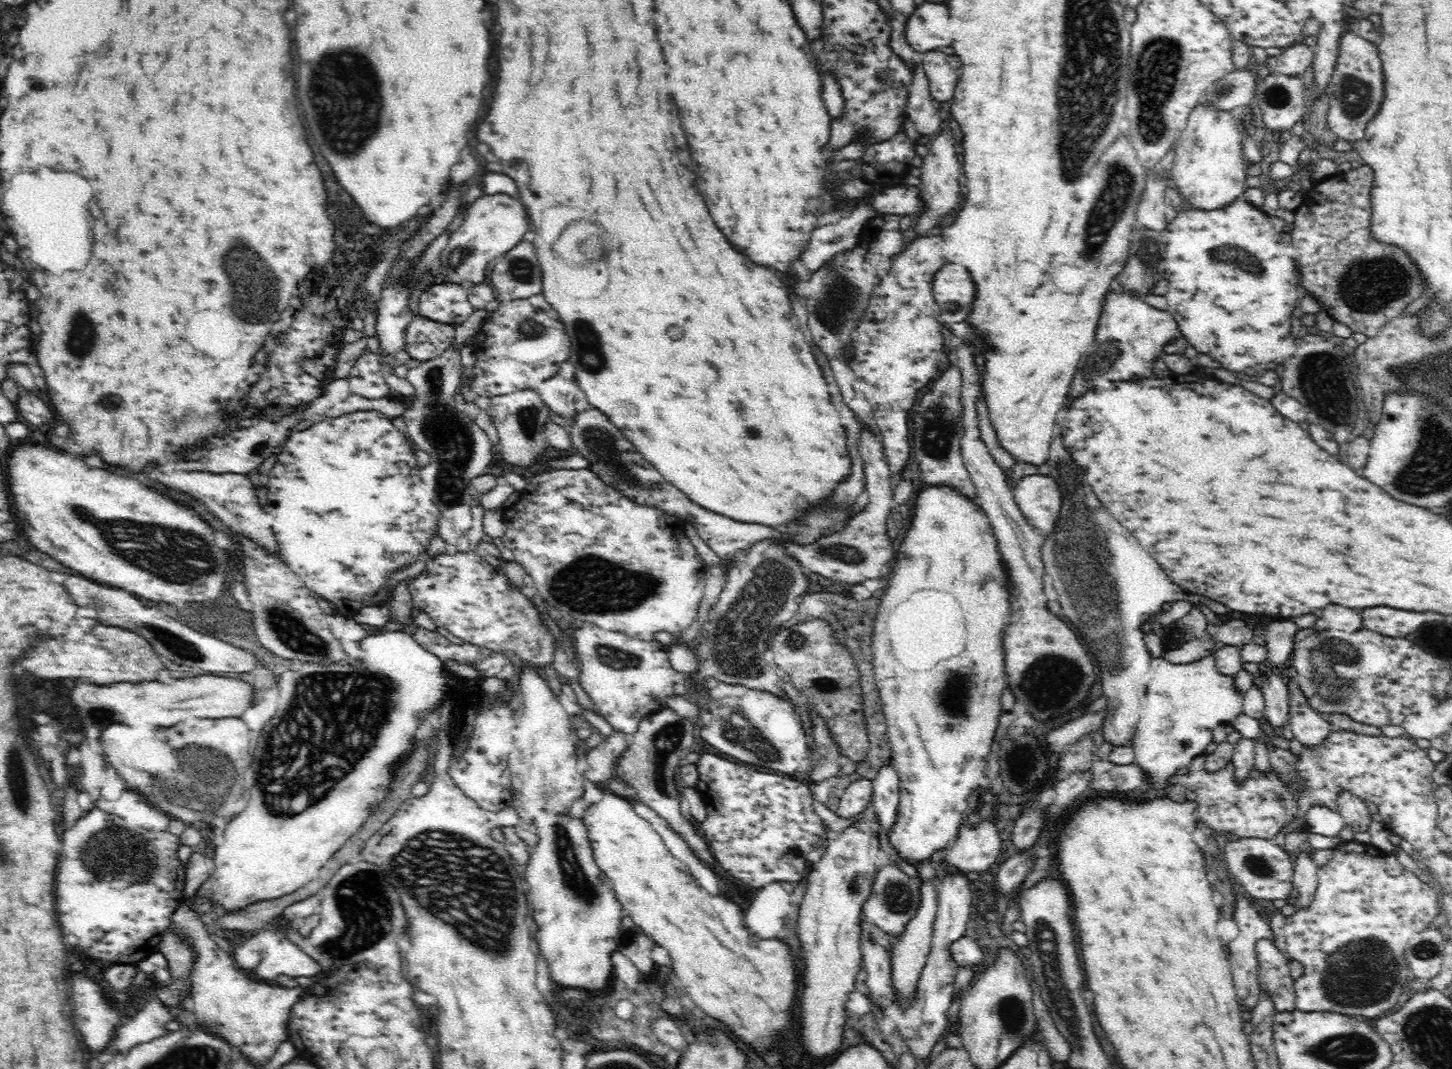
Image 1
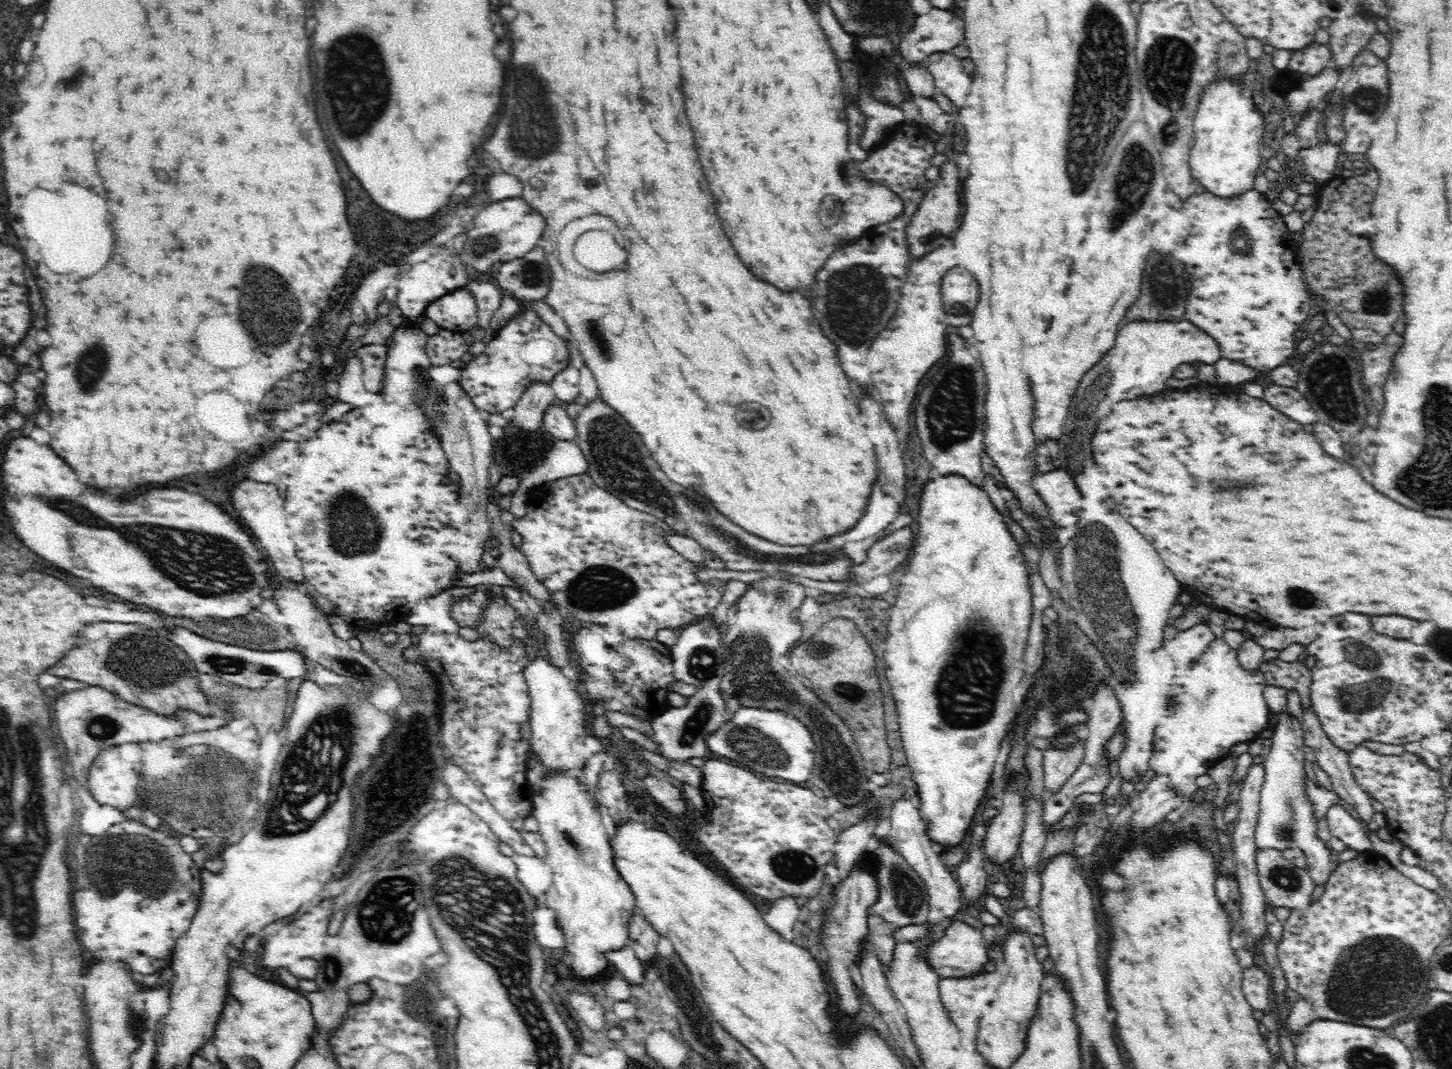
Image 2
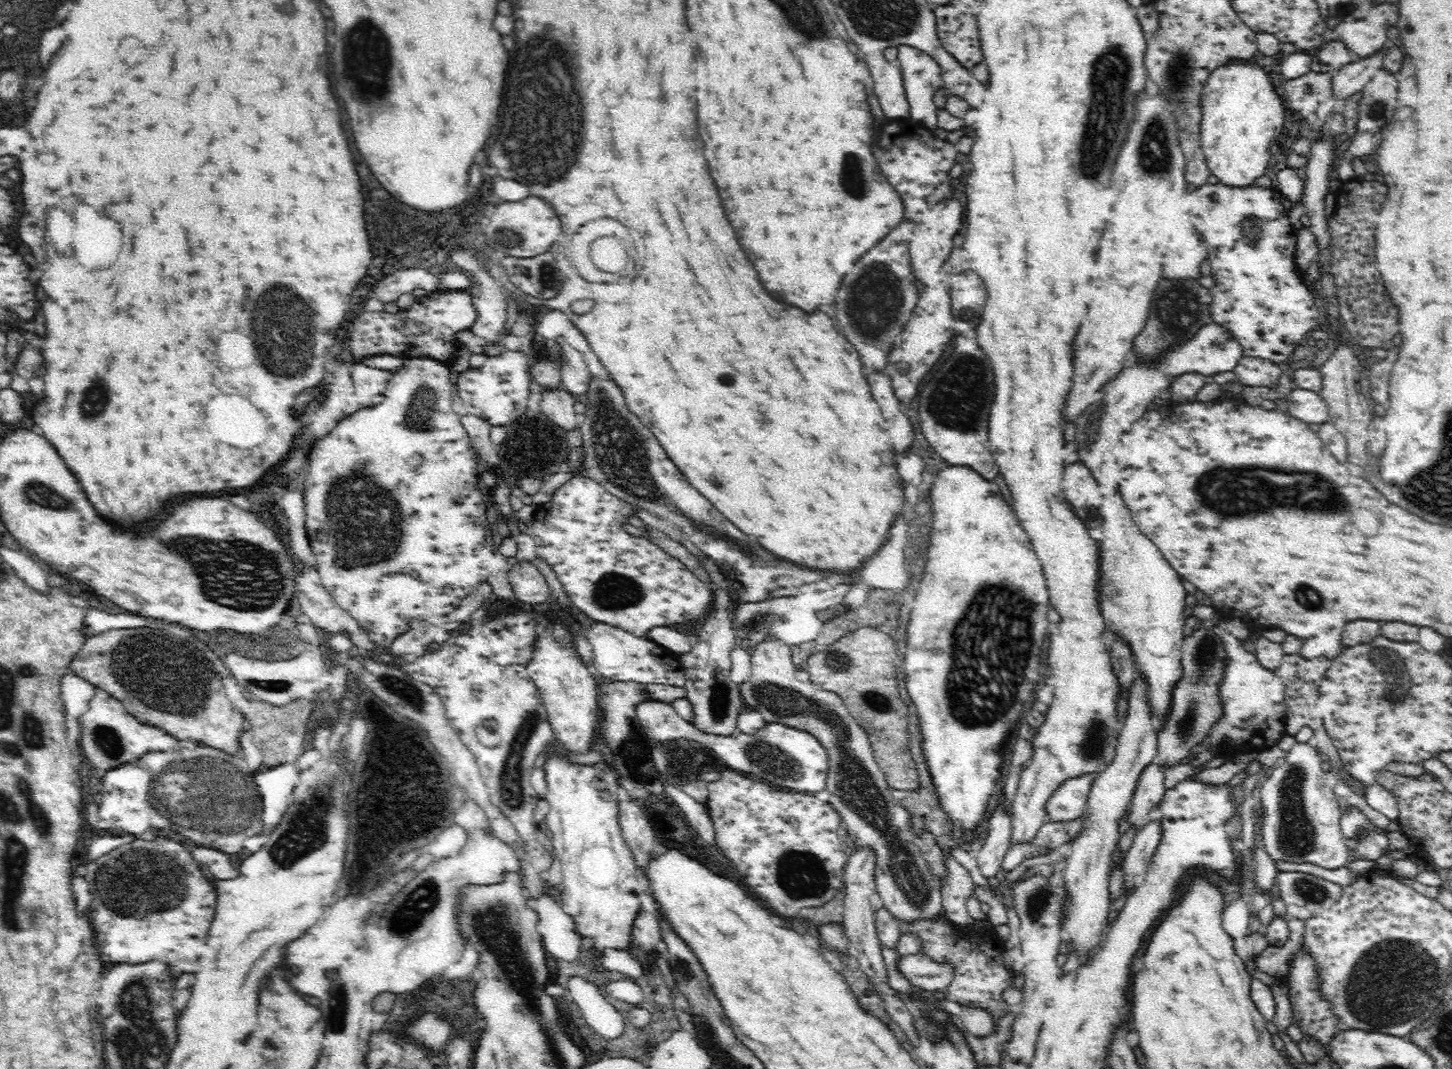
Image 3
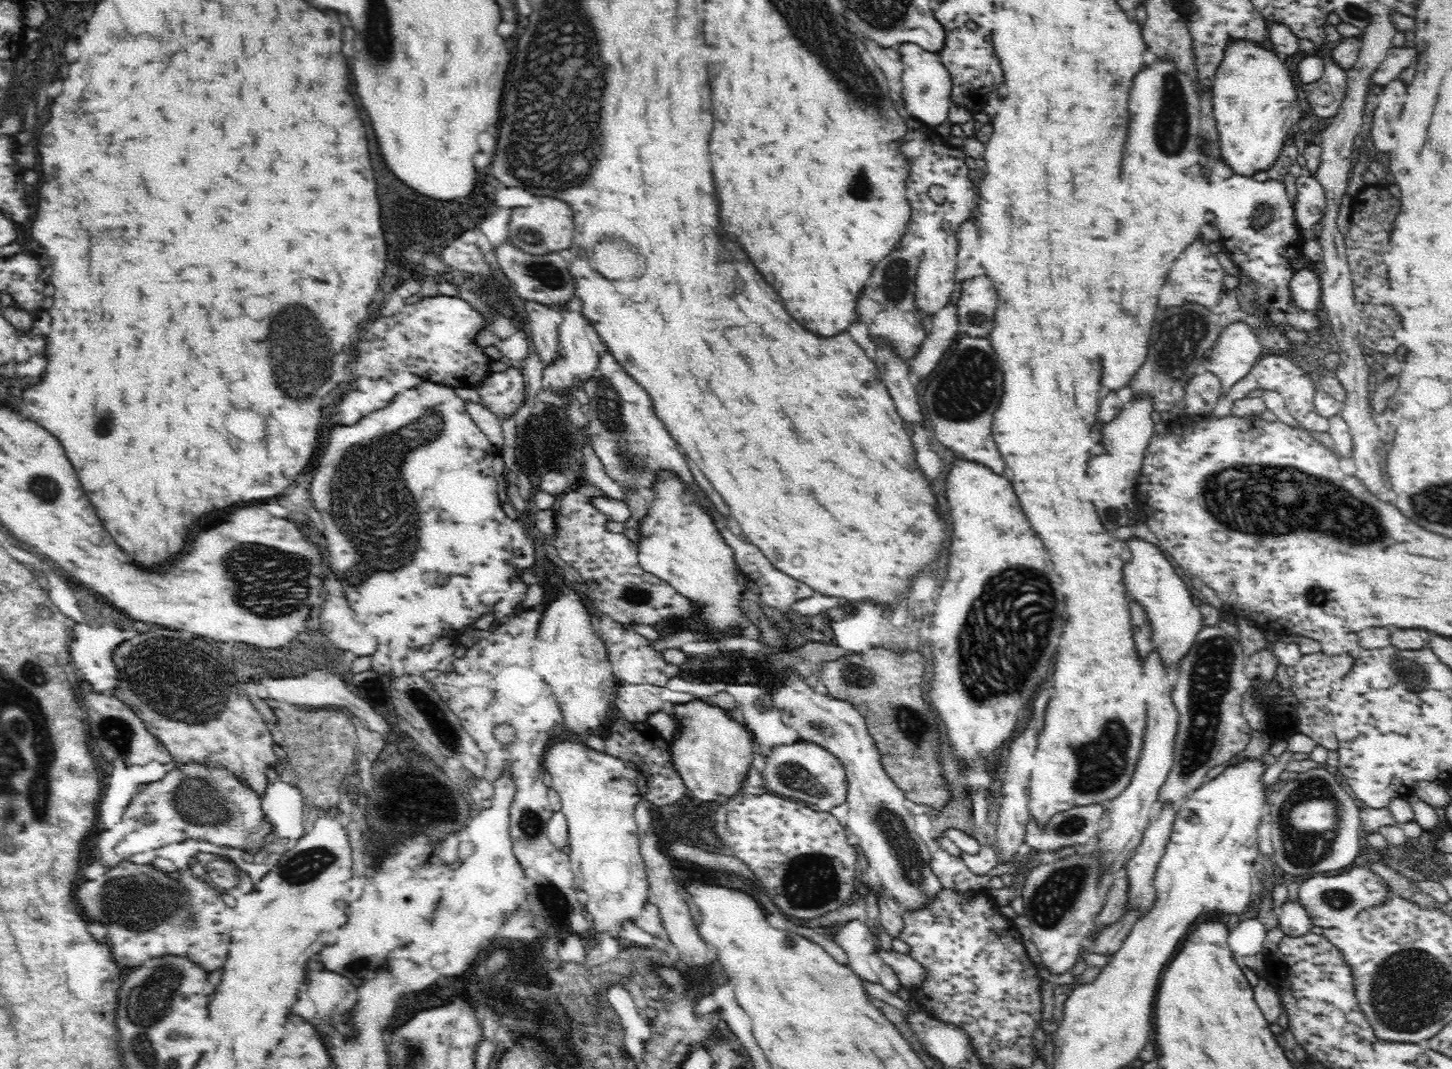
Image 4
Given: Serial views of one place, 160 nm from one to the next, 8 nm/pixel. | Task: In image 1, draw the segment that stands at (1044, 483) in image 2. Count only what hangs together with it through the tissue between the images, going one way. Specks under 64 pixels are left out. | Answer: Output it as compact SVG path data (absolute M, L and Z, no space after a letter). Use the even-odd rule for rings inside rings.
M1042 474L1022 477L1013 495L1034 529L1043 535L1053 532L1063 497L1054 477Z

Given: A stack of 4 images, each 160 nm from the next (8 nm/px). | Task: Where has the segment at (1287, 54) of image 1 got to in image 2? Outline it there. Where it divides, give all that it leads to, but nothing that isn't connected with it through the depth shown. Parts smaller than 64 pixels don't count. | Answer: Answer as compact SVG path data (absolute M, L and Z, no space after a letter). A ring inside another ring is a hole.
M1312 43L1307 48L1292 51L1289 71L1301 73L1303 77L1313 77L1329 69L1332 61L1334 55L1328 44Z

